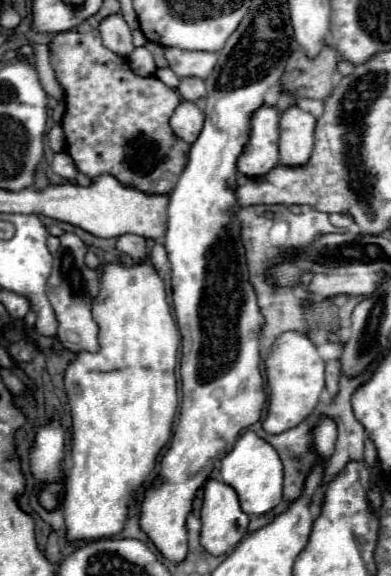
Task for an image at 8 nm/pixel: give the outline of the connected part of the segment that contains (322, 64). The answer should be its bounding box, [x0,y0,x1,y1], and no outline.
[286,45,338,99]

